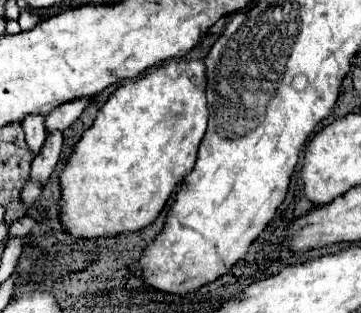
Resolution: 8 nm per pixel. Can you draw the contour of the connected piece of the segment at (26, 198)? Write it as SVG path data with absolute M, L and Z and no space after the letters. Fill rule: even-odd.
M26 182L26 186L22 188L22 192L20 192L20 198L22 198L22 202L26 202L28 206L32 206L32 202L36 200L42 192L42 186L40 184L34 184L34 182Z

